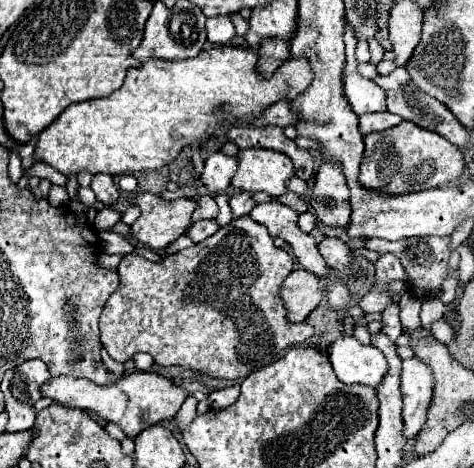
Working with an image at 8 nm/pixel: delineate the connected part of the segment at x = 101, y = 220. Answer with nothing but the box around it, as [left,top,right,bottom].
[94,208,120,230]

